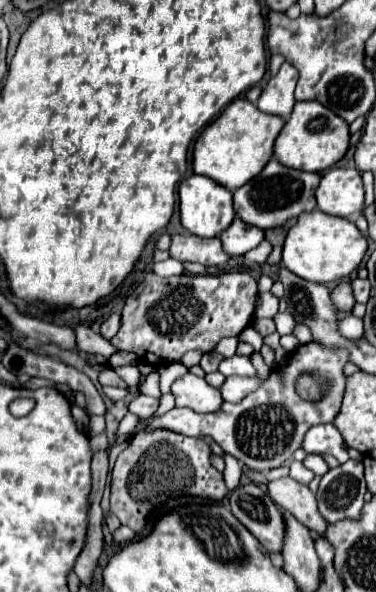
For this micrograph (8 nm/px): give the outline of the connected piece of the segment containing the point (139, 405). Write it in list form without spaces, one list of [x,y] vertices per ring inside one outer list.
[[[139,393],[137,397],[131,399],[129,403],[129,413],[137,415],[137,417],[151,417],[159,407],[159,399],[153,399],[153,397],[147,397],[143,393]]]

